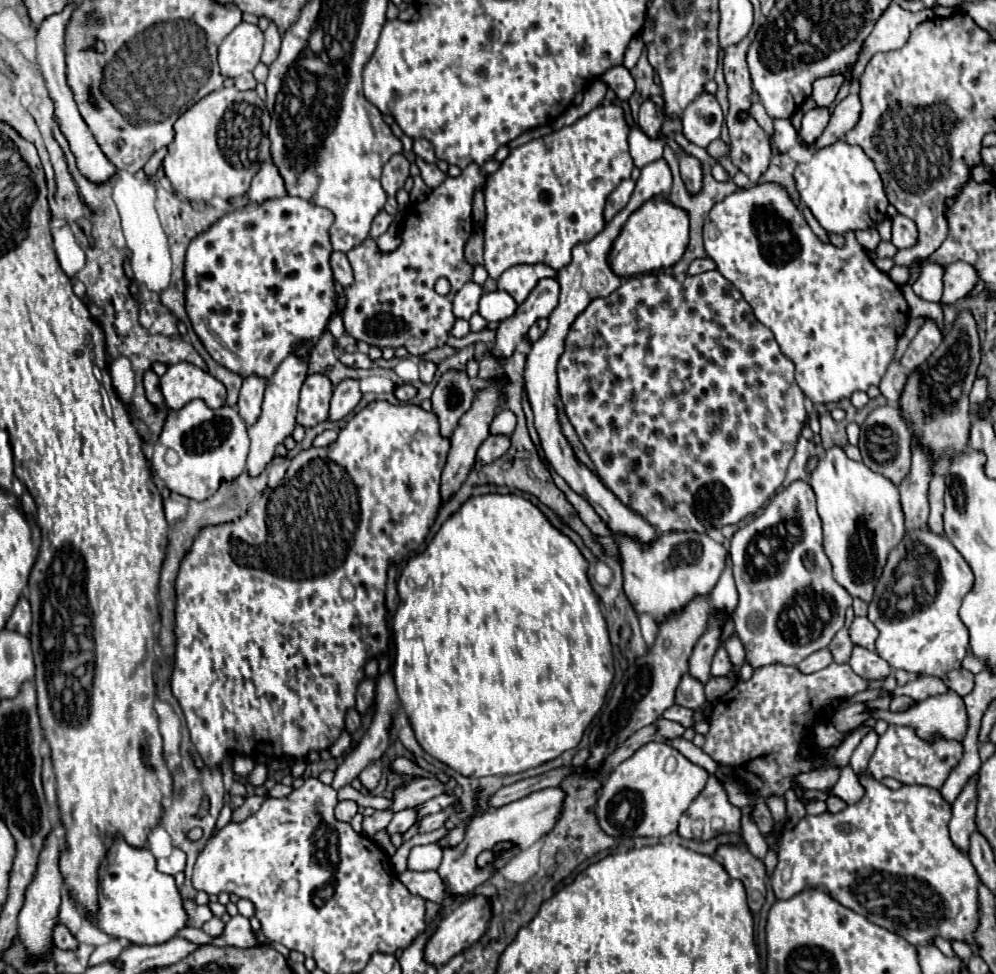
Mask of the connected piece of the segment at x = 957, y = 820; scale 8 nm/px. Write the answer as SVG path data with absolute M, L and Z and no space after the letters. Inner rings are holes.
M978 773L968 779L964 789L956 797L956 801L952 803L952 819L950 819L950 825L948 825L950 837L952 837L954 845L958 845L958 849L962 849L962 851L968 851L970 835L976 829L976 823L974 823L976 805L978 805L976 783L978 783Z

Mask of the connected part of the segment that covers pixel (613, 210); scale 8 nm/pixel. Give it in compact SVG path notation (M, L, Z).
M626 179L626 181L622 181L622 185L608 197L606 209L604 209L604 221L606 221L606 223L610 223L612 217L618 215L618 213L626 207L632 191L634 191L634 181L632 181L632 179Z

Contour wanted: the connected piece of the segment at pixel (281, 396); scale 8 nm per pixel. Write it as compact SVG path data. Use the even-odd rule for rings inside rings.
M290 355L280 363L274 377L268 381L266 393L264 393L264 403L262 403L262 415L252 427L248 427L250 453L248 453L246 469L248 469L250 477L258 477L266 469L266 465L274 459L276 447L282 445L284 439L292 435L292 431L296 427L298 393L300 393L304 379L306 379L306 365L308 365L308 359L298 359L298 357Z

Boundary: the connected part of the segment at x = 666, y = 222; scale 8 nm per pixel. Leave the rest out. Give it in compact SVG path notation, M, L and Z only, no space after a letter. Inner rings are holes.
M652 197L642 203L626 221L620 237L614 241L610 251L610 265L620 277L642 275L672 267L688 247L688 211L674 205L668 197Z

